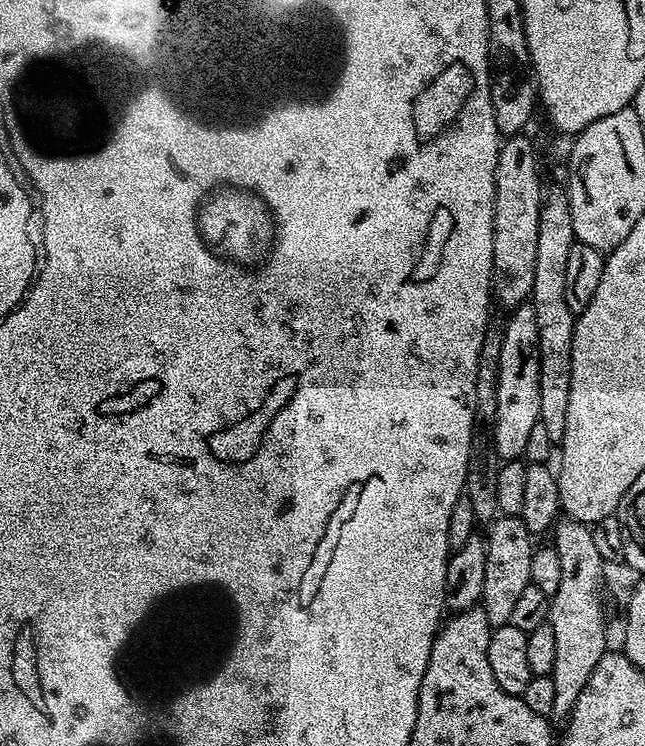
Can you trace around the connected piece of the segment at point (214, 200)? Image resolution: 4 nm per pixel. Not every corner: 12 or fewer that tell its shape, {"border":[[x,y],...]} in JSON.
{"border":[[213,191],[198,209],[209,248],[244,266],[274,235],[264,201]]}

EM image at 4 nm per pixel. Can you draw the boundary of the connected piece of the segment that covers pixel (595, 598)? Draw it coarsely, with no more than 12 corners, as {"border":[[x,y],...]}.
{"border":[[562,518],[549,601],[552,716],[572,712],[608,650],[606,565],[589,525]]}

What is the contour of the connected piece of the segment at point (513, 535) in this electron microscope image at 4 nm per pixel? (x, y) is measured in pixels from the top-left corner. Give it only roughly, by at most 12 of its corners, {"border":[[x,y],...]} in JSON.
{"border":[[519,516],[486,528],[479,603],[489,625],[510,624],[532,582],[533,533]]}

